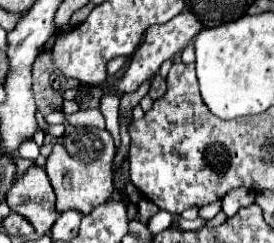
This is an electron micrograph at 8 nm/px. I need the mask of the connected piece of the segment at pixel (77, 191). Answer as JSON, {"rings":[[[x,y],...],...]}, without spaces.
{"rings":[[[66,125],[64,135],[54,145],[46,161],[46,167],[44,167],[54,187],[54,193],[56,193],[58,213],[76,209],[82,215],[88,215],[92,207],[98,207],[112,197],[114,193],[114,181],[112,181],[114,155],[116,155],[114,141],[106,129]]]}

